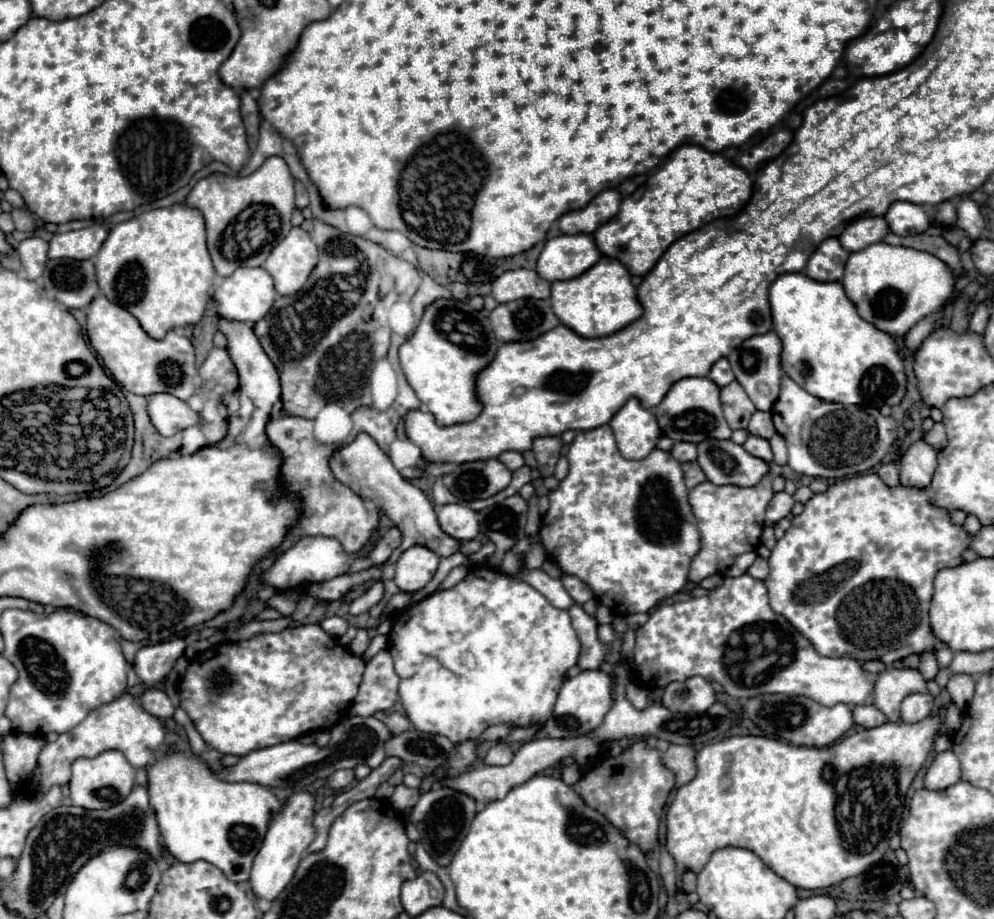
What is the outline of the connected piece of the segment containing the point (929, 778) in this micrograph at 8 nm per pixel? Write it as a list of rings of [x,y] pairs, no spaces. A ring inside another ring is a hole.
[[[953,751],[939,753],[925,775],[925,787],[929,791],[941,791],[955,785],[961,779],[961,767]]]

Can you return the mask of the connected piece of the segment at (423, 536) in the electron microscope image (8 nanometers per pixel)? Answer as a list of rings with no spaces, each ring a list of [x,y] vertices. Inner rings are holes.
[[[359,433],[353,443],[345,445],[331,457],[331,471],[341,483],[349,485],[361,499],[369,499],[375,505],[379,505],[401,531],[403,543],[389,557],[391,563],[395,563],[401,557],[401,553],[413,545],[425,545],[439,557],[451,557],[463,545],[461,541],[447,537],[447,533],[443,533],[443,529],[439,529],[435,509],[429,503],[429,499],[425,497],[425,493],[401,477],[401,473],[393,467],[391,459],[379,449],[379,445],[367,433]]]

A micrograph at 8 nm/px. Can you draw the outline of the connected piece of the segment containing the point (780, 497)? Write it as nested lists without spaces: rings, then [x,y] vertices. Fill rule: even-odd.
[[[781,491],[781,493],[775,493],[775,497],[771,499],[769,507],[767,507],[767,515],[765,515],[765,525],[775,525],[779,519],[787,517],[793,509],[795,501],[789,493]]]

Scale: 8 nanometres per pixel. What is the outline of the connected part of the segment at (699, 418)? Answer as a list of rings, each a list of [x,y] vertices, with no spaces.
[[[687,377],[683,381],[677,381],[671,387],[671,393],[667,393],[667,397],[663,399],[663,403],[655,407],[655,415],[659,417],[659,427],[663,429],[663,435],[675,441],[701,443],[705,439],[731,437],[731,429],[723,415],[721,389],[709,377]]]

